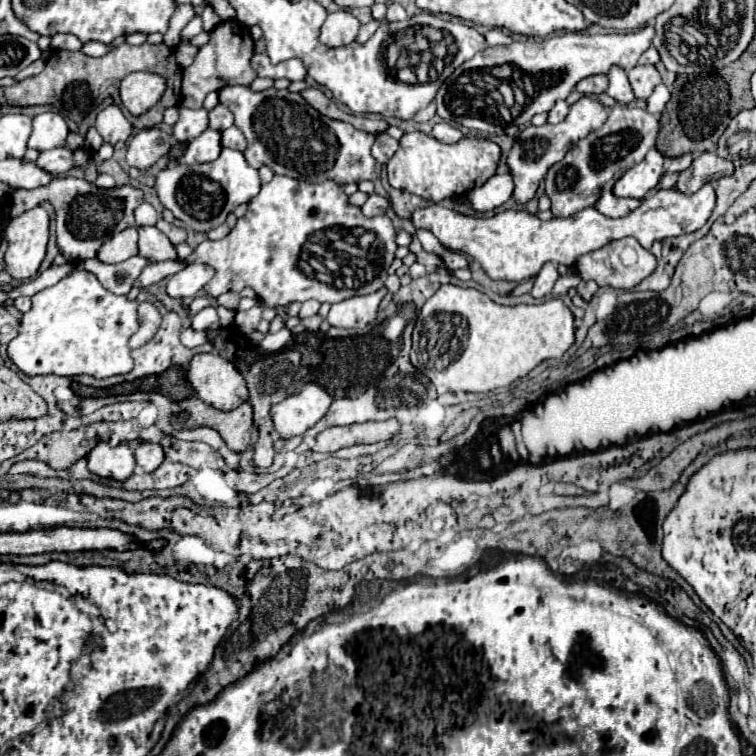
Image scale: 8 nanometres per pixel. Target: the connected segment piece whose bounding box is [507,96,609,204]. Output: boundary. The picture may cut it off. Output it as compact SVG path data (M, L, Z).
M583 96L581 100L577 100L571 106L569 116L559 122L559 124L543 124L543 126L527 126L515 140L509 156L507 156L507 166L511 168L513 180L515 180L515 200L519 204L529 202L535 192L539 182L543 180L543 176L547 174L547 170L555 164L561 162L561 158L571 150L571 146L575 142L579 142L581 138L585 138L589 132L599 130L605 124L605 118L609 116L609 108L603 106L597 98L591 96Z

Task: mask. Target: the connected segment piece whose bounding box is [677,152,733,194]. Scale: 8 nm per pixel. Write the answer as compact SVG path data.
M703 152L693 160L693 164L679 174L677 190L683 194L697 192L703 184L711 182L715 176L729 176L733 174L733 164L725 158L719 158L713 152Z

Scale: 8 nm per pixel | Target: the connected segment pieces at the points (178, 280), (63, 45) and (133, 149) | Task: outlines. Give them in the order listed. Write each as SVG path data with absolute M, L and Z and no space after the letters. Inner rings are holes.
M189 264L185 270L173 274L167 282L167 294L177 298L177 300L185 300L185 298L193 298L209 280L213 278L213 268L205 266L205 264Z
M55 34L51 38L53 50L79 50L81 46L83 46L83 42L73 34Z
M159 128L137 132L127 146L127 164L139 170L147 170L161 156L167 156L171 148L171 136Z

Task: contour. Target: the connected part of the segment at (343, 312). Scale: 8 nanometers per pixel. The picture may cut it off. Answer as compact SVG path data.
M381 288L367 296L353 296L349 300L337 302L327 314L327 322L335 328L365 328L377 320L379 304L385 298L387 288Z

